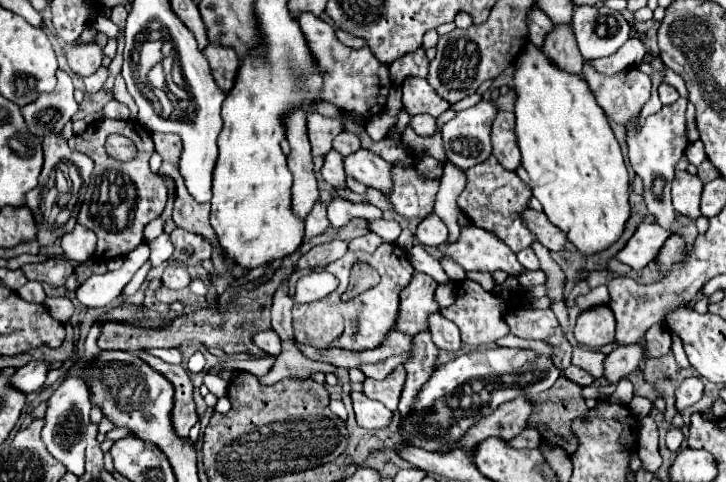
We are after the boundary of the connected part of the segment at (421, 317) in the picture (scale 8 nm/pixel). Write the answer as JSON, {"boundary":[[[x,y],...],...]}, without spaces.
{"boundary":[[[414,273],[410,285],[406,285],[400,293],[400,309],[396,319],[396,331],[414,335],[418,329],[428,329],[426,317],[438,311],[438,303],[434,301],[436,281],[424,273]]]}

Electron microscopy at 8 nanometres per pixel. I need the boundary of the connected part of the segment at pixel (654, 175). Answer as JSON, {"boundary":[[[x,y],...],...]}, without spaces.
{"boundary":[[[680,99],[668,107],[662,107],[658,113],[646,119],[646,123],[640,129],[630,127],[628,129],[628,159],[638,177],[644,181],[644,201],[648,207],[648,213],[656,217],[656,223],[664,227],[668,233],[674,233],[676,223],[676,211],[672,207],[670,197],[670,183],[674,179],[674,165],[682,157],[682,153],[688,147],[686,141],[686,127],[684,127],[684,111],[686,111],[686,99]]]}

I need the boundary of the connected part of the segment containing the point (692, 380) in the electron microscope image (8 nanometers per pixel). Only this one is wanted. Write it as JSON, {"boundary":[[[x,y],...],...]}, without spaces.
{"boundary":[[[688,377],[686,381],[682,381],[682,385],[676,389],[676,411],[682,413],[686,407],[700,401],[702,391],[704,383],[698,377]]]}

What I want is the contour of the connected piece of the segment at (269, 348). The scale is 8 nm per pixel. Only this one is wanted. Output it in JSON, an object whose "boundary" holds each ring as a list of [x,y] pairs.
{"boundary":[[[270,329],[270,331],[258,331],[258,333],[254,333],[254,337],[252,337],[252,341],[254,341],[254,345],[258,345],[262,351],[266,351],[266,353],[270,353],[270,355],[278,355],[280,353],[280,337]]]}

